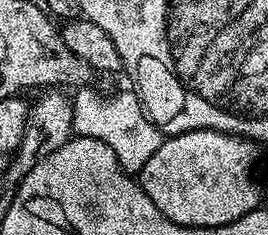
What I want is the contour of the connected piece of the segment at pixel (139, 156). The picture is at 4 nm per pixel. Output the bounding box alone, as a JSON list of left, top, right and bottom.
[71,88,166,174]

